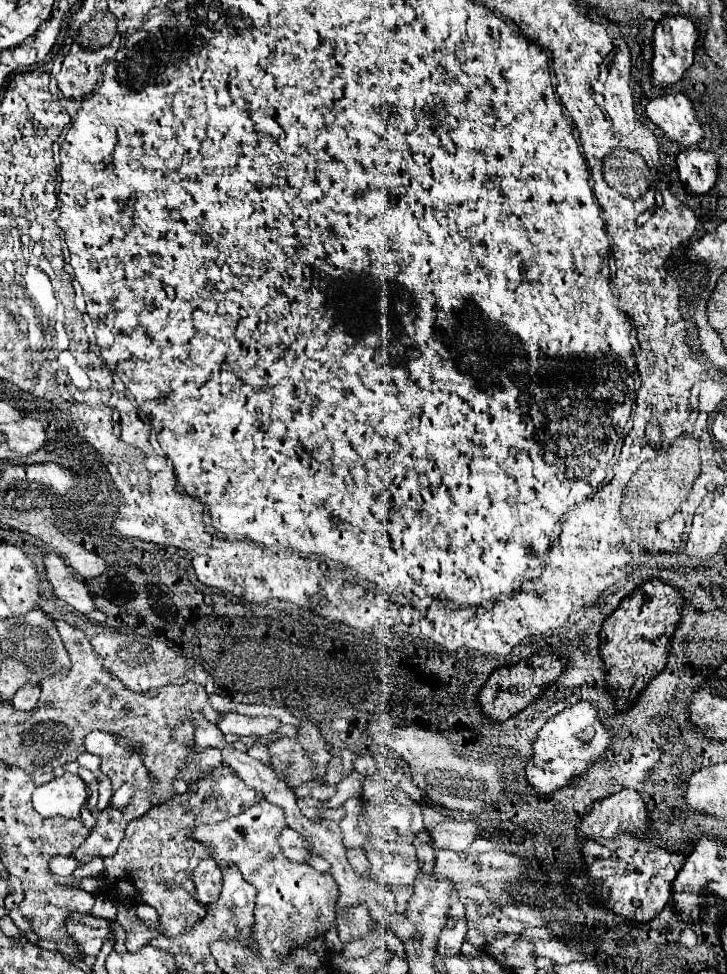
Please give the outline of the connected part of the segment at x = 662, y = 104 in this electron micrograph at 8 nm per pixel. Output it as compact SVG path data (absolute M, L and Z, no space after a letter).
M662 93L646 107L646 117L672 141L696 145L704 139L702 125L694 117L694 103L686 93Z

